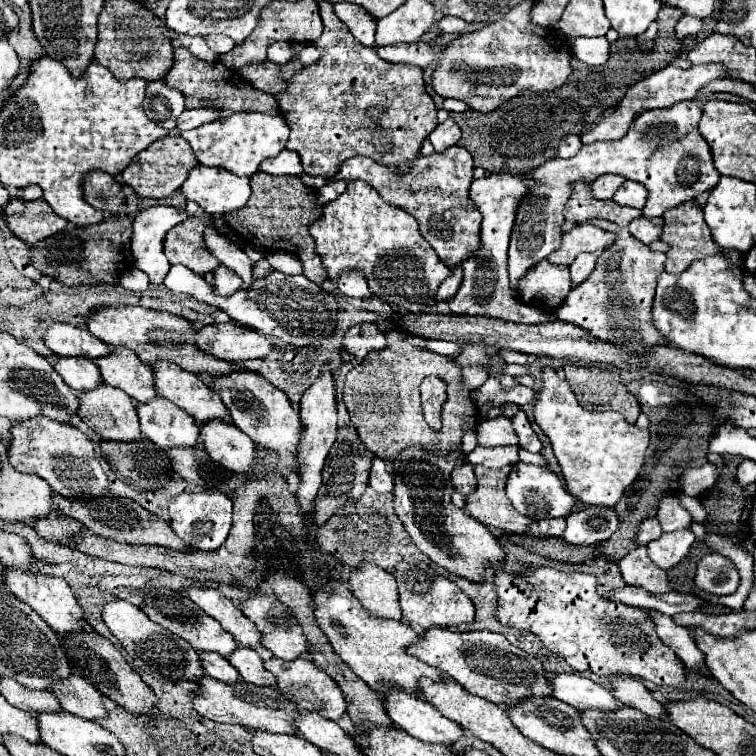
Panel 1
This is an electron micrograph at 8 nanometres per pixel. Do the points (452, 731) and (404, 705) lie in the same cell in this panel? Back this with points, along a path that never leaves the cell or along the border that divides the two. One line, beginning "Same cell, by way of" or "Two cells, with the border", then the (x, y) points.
Same cell, by way of (441, 726)

